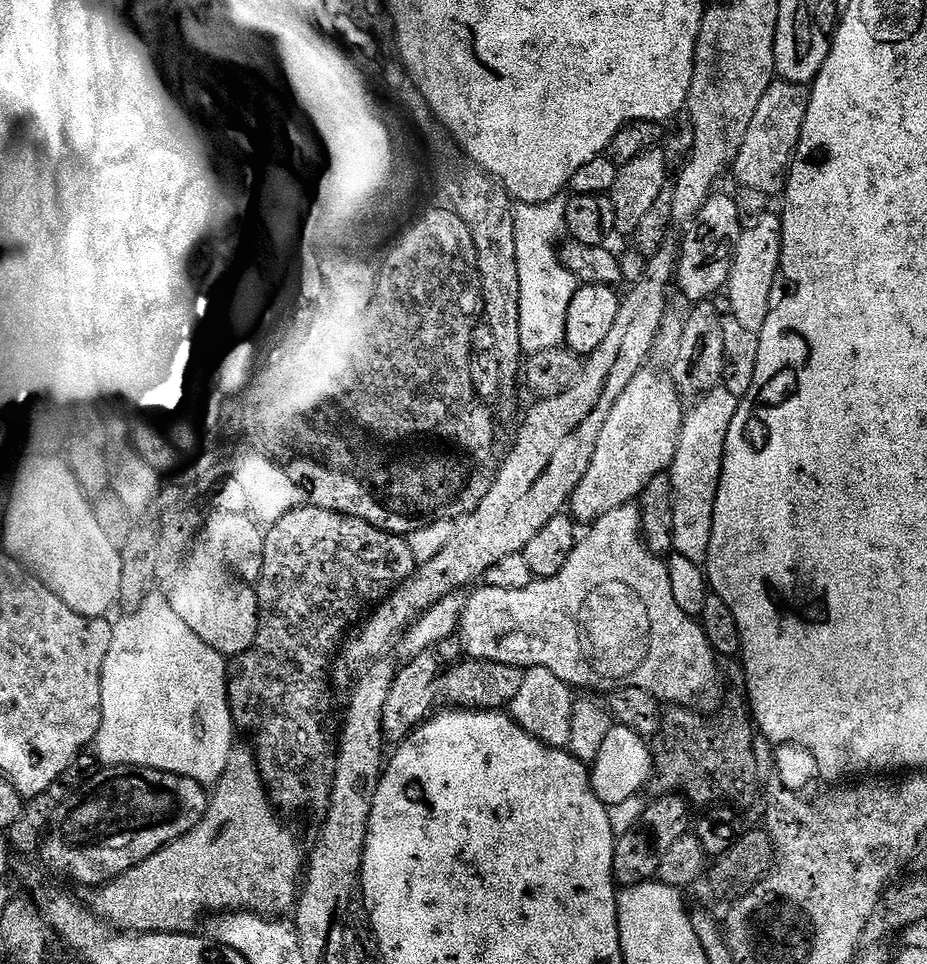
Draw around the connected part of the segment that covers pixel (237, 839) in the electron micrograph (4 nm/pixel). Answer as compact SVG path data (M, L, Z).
M233 747L230 762L219 784L215 785L215 795L210 800L214 818L95 893L94 911L97 916L110 922L113 929L124 934L188 934L195 929L192 927L203 918L204 912L280 918L283 912L291 913L295 909L302 888L302 869L306 864L306 856L300 853L300 844L295 834L276 817L278 812L266 791L260 767L256 765L256 757L245 748Z

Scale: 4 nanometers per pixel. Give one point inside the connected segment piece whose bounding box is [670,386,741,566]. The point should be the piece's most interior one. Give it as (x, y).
(696, 471)

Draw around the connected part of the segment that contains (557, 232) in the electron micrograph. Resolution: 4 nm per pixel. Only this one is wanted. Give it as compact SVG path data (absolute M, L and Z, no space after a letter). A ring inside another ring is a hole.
M561 194L541 204L517 203L512 209L518 280L521 282L518 331L520 346L528 354L558 348L564 344L566 314L578 287L578 282L570 274L570 270L562 266L558 251L558 245L566 232L568 202L569 197Z

